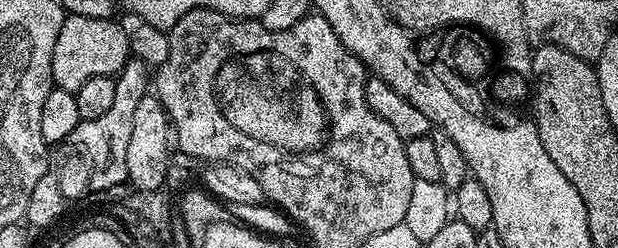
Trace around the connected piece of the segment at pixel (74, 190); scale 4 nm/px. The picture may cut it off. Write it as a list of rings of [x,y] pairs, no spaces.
[[[128,59],[127,65],[115,77],[115,85],[117,90],[113,97],[113,107],[106,114],[101,114],[101,118],[80,120],[77,130],[73,130],[69,138],[65,138],[50,149],[45,174],[41,174],[41,182],[33,186],[33,194],[29,198],[25,220],[32,229],[49,227],[66,210],[70,200],[75,200],[78,196],[87,196],[90,192],[99,192],[102,188],[111,188],[114,184],[124,183],[127,180],[125,158],[129,154],[129,134],[133,134],[133,113],[137,111],[141,98],[149,92],[148,66],[138,59]]]

